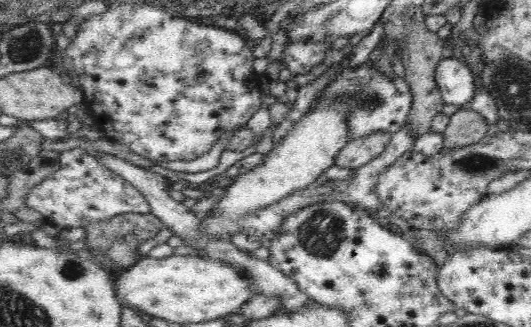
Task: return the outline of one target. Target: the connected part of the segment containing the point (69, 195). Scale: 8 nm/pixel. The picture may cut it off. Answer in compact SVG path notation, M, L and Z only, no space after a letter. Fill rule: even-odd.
M81 148L60 152L59 163L60 168L53 172L51 176L45 178L43 182L37 184L26 196L26 202L24 203L27 208L33 208L33 210L40 212L43 215L44 222L59 224L63 228L84 228L86 224L110 219L113 215L119 213L150 212L150 204L139 190L125 182L119 174L100 164L94 156L85 153Z

